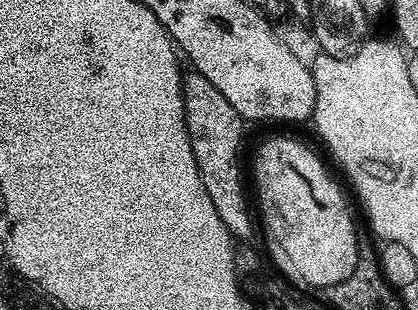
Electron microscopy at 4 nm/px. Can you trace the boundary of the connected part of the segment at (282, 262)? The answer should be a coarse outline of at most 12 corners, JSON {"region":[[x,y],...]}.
{"region":[[307,144],[253,155],[265,247],[297,289],[351,277],[357,223]]}

